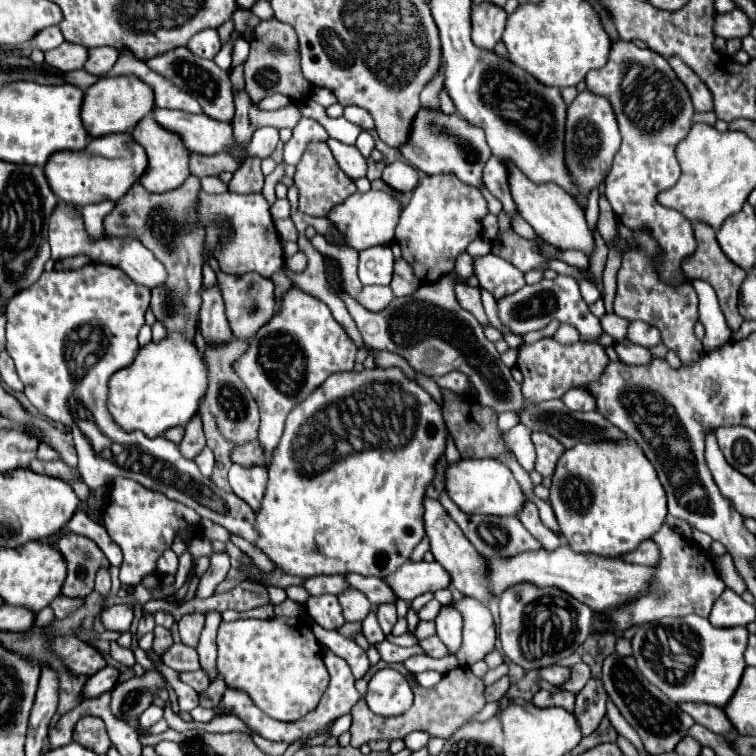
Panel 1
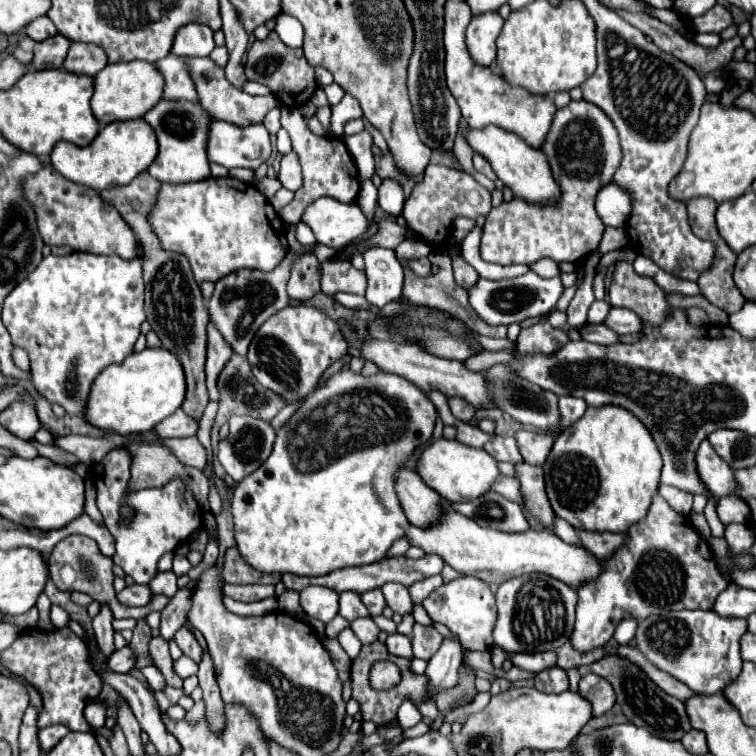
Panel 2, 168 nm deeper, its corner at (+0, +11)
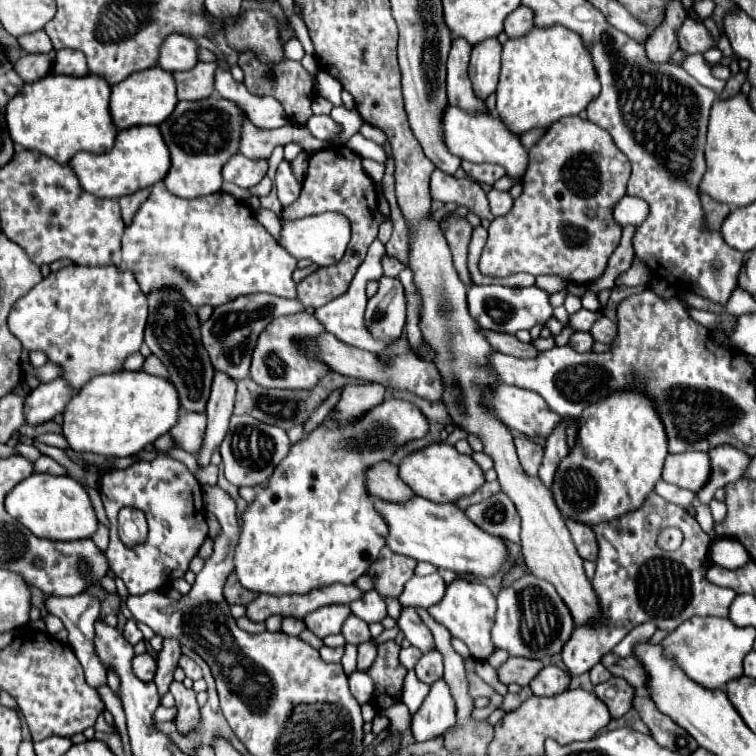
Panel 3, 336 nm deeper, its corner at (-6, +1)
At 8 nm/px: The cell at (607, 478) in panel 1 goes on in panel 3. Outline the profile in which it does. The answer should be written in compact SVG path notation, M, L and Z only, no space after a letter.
M618 390L594 404L582 416L578 442L558 466L552 494L558 510L582 524L614 520L636 510L660 480L664 458L668 456L668 438L652 404L642 390Z

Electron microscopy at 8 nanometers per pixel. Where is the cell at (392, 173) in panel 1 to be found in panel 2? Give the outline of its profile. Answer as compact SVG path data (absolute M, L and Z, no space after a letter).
M384 178L382 186L378 188L378 204L390 216L400 216L404 206L404 192L398 180Z

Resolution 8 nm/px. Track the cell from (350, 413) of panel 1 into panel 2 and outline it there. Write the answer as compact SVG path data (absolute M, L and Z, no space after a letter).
M342 368L336 374L332 374L320 388L316 388L312 396L306 398L306 402L294 412L294 416L278 430L274 450L268 456L268 460L258 470L254 470L252 476L246 476L242 482L238 482L232 494L230 510L234 516L234 538L244 560L252 564L252 568L258 568L260 572L280 572L280 574L292 572L298 576L322 576L338 568L380 562L390 550L390 546L396 540L406 536L406 530L410 526L394 490L396 474L404 468L404 462L414 454L414 450L432 438L434 424L436 424L436 408L432 400L420 388L416 388L416 384L412 384L410 380L404 380L398 374L378 370L372 376L362 376L360 372L352 372L350 368Z

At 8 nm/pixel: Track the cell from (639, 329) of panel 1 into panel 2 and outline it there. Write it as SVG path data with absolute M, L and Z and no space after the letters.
M612 308L604 324L608 324L618 334L630 334L630 332L640 332L642 318L636 312L630 312L628 308Z

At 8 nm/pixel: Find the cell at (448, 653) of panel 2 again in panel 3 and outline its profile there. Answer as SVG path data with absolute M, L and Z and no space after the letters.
M438 680L430 686L430 694L414 716L414 740L432 740L436 736L442 736L450 726L454 726L454 700L450 698L450 688L446 682Z

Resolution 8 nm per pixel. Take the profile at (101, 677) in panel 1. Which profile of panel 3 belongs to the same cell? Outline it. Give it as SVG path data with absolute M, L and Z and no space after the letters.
M148 652L146 654L140 654L140 656L134 656L132 668L134 668L134 674L142 682L152 682L154 680L154 674L156 674L156 656L152 656Z

